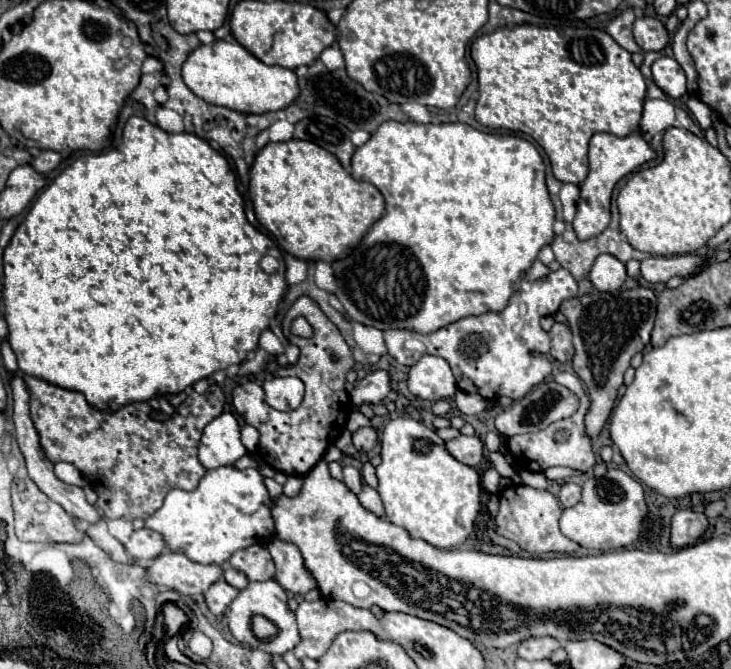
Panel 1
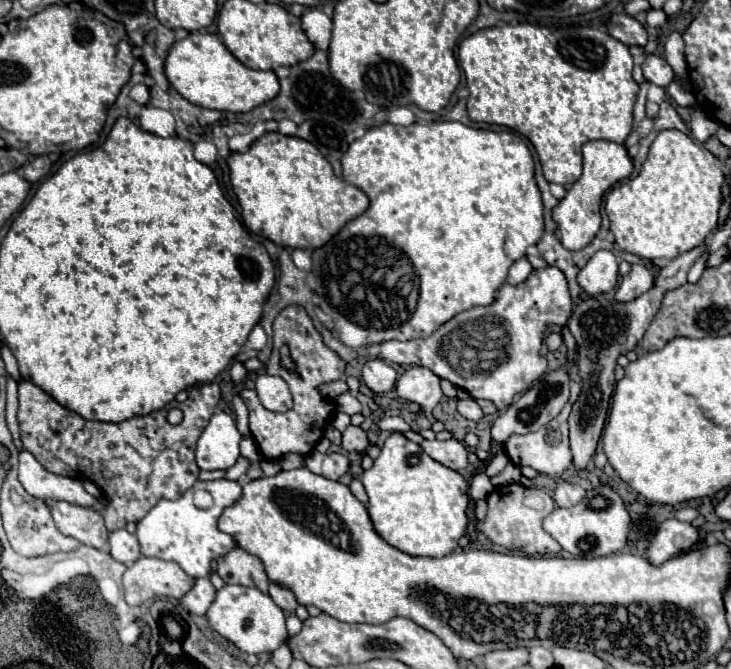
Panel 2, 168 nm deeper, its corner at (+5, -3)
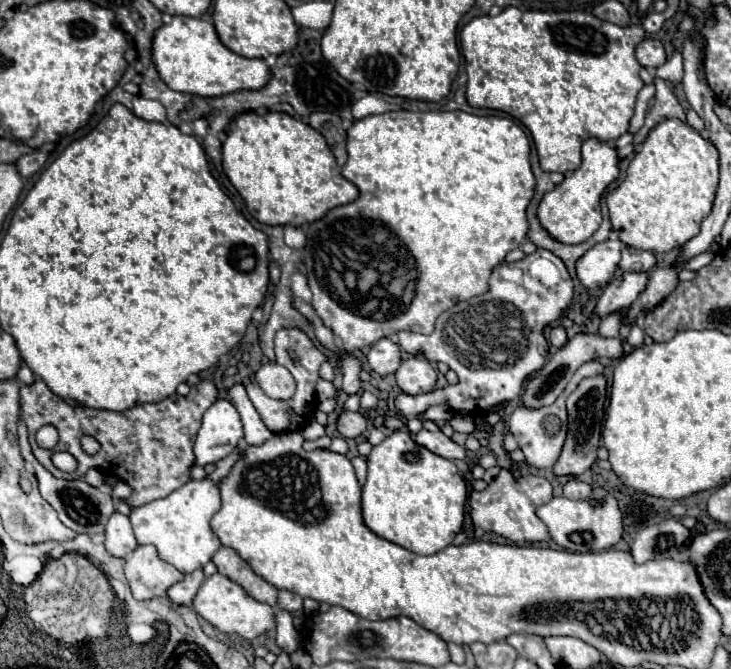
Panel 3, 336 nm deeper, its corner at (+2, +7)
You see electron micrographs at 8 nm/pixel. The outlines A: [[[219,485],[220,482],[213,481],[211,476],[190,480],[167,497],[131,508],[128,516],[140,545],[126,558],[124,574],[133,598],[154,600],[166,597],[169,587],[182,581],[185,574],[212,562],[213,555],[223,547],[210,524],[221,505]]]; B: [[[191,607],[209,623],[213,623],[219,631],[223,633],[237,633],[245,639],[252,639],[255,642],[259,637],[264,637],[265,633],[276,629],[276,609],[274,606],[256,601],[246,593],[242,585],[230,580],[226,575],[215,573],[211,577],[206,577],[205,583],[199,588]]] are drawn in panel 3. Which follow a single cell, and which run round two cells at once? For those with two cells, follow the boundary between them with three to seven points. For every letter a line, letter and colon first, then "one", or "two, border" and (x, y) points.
A: two, border (140, 545), (145, 543), (152, 544), (157, 554), (163, 560), (166, 560), (184, 574)
B: one

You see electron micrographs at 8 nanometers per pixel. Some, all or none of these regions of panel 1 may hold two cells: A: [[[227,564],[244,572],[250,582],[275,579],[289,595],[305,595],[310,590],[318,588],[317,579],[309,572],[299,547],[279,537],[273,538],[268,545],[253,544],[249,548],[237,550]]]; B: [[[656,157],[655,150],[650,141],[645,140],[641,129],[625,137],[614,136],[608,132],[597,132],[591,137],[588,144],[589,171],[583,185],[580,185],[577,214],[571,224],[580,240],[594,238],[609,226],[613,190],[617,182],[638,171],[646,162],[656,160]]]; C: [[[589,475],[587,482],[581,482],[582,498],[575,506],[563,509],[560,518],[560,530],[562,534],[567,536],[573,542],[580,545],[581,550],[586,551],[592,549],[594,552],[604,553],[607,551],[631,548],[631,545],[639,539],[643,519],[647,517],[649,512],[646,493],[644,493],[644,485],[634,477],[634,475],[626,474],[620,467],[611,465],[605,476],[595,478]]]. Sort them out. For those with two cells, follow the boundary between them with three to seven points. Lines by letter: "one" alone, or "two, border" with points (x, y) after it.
A: two, border (268, 545), (267, 550), (275, 566), (274, 578)
B: one
C: one

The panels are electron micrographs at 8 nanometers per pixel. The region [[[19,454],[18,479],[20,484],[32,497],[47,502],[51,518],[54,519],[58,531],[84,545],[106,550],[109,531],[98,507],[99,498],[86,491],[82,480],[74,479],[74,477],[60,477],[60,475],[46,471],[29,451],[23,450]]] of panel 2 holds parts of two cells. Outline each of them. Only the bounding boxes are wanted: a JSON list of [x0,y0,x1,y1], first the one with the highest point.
[[18,451,99,507],[47,500,109,549]]

